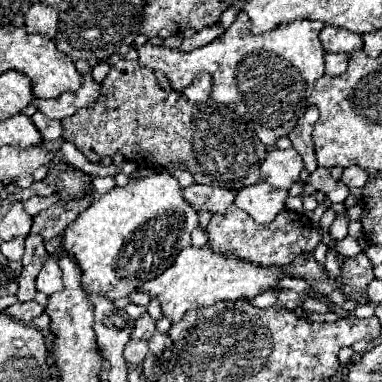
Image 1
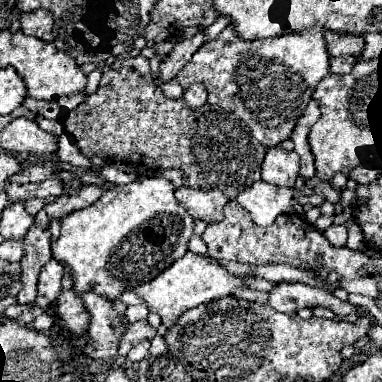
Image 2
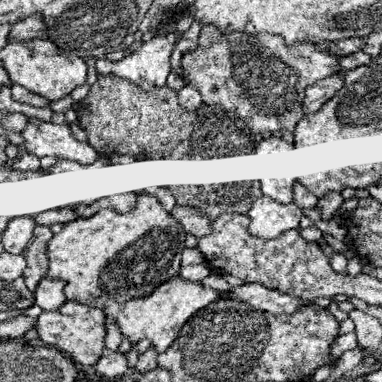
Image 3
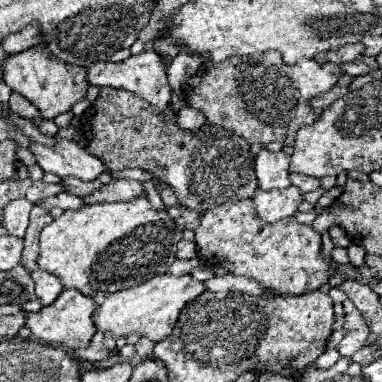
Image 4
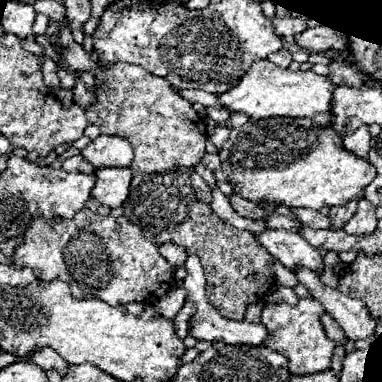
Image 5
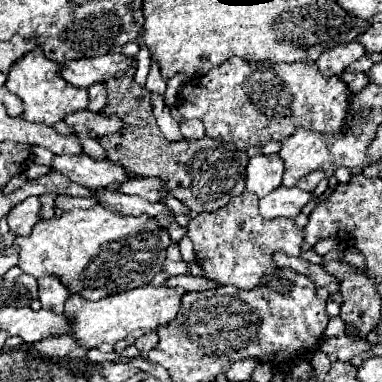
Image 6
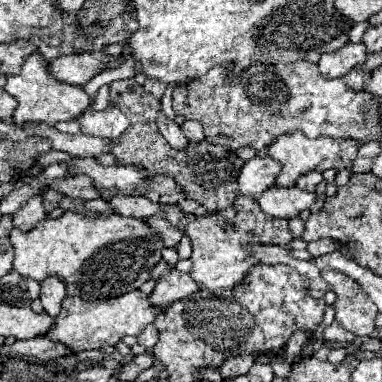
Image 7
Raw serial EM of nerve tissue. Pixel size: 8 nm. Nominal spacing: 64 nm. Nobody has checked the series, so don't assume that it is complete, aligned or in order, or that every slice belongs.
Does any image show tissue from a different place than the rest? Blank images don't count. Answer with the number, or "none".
none

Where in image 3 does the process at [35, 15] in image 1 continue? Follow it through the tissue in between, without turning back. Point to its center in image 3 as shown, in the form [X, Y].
[25, 30]

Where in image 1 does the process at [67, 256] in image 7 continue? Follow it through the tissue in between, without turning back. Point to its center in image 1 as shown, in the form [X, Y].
[129, 236]

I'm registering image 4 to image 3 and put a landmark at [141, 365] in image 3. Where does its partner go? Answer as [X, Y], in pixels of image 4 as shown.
[139, 350]

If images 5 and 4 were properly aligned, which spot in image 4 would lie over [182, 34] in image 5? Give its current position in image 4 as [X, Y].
[247, 338]

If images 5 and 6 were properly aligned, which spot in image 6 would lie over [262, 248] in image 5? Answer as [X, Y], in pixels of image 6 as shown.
[106, 158]

